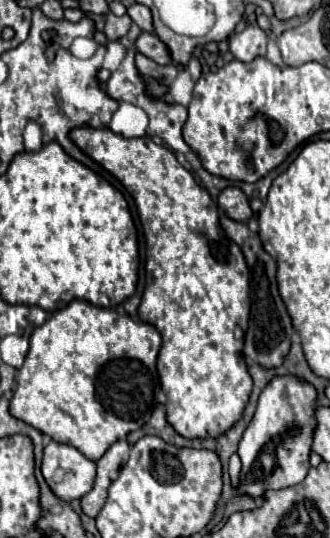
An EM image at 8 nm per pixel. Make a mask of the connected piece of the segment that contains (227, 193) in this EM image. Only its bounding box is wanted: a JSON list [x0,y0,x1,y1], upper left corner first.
[218,186,252,222]

